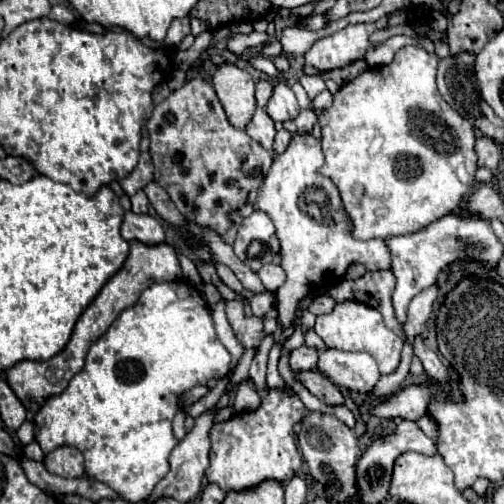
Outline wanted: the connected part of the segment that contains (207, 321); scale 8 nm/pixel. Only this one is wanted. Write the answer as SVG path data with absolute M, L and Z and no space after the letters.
M154 283L134 307L124 309L110 329L90 347L82 373L74 375L60 395L50 395L38 411L36 441L44 453L60 445L74 445L86 459L86 475L112 487L124 501L142 503L154 485L168 473L168 457L178 445L172 433L172 419L178 411L178 397L208 379L222 379L230 371L230 353L218 341L214 323L204 299L182 299L178 283Z

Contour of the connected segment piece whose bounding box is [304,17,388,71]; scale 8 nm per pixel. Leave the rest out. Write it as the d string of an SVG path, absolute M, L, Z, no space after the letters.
M388 17L378 19L376 23L348 25L346 29L316 41L304 55L306 65L312 65L322 71L346 67L358 59L364 59L366 49L372 45L368 41L370 33L376 29L386 29Z

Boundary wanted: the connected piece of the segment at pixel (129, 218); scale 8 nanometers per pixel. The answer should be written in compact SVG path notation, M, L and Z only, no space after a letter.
M128 211L124 215L124 223L122 223L122 237L126 241L132 241L132 239L138 239L142 243L162 243L164 241L164 229L162 229L162 223L144 213L144 215L138 215L138 213L132 213Z

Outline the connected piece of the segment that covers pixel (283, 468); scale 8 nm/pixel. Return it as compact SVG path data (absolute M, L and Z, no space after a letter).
M270 389L256 411L236 413L228 421L216 423L210 429L210 467L206 471L208 481L216 483L224 493L248 491L268 479L274 479L286 485L302 467L302 455L298 453L296 441L294 441L294 425L304 417L304 413L306 413L306 407L296 393L286 391L286 389Z

